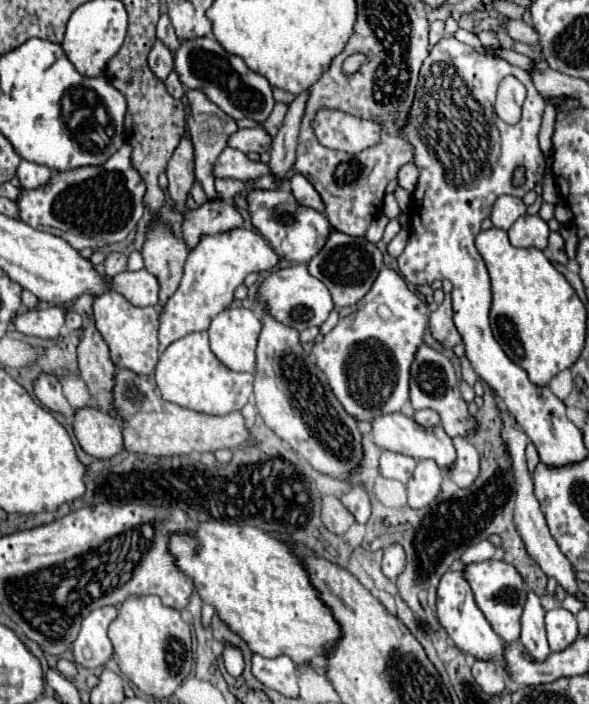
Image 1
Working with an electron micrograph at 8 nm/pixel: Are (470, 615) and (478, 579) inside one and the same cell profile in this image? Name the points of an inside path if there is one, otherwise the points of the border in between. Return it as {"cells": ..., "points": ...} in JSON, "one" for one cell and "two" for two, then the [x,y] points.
{"cells":"two","points":[[463,572],[464,578],[471,586],[477,607],[483,612],[493,631],[507,645]]}

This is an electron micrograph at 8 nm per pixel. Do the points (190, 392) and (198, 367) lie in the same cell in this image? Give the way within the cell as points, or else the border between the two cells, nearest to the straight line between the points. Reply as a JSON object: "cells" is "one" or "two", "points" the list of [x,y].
{"cells":"one","points":[[193,380]]}

